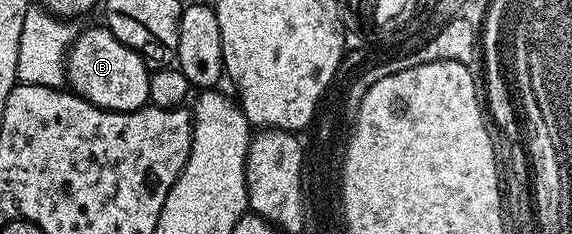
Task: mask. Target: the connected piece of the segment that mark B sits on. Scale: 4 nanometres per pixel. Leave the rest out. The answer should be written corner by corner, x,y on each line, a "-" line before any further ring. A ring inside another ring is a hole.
98,23
94,29
85,29
76,34
65,59
65,79
68,88
78,97
87,99
100,109
110,109
113,113
126,113
142,109
149,104
150,66
145,64
131,47
127,47
104,24

